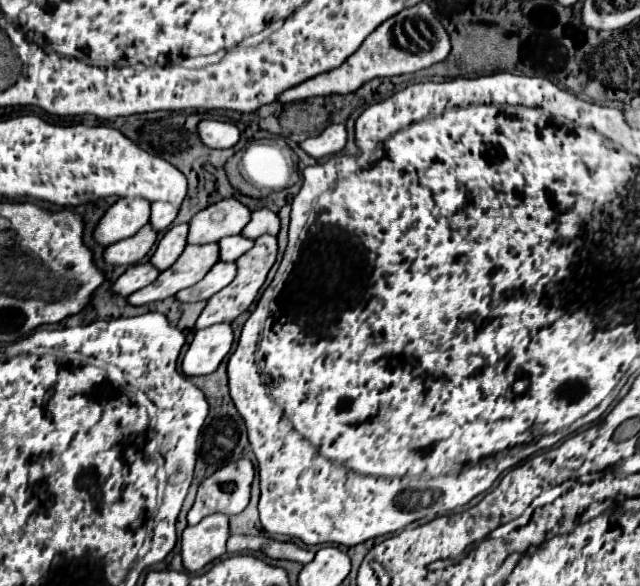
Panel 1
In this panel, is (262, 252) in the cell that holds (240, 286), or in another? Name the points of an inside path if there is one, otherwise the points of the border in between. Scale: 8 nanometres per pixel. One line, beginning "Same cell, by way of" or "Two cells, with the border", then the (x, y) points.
Same cell, by way of (251, 269)

